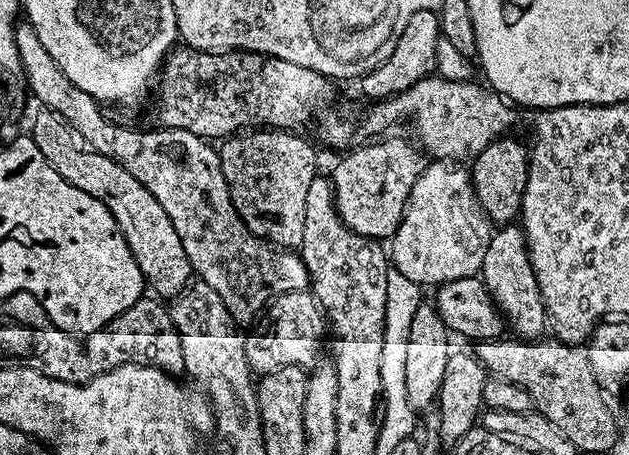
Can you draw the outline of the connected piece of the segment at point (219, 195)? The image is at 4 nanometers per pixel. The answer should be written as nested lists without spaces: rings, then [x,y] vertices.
[[[26,20],[17,25],[16,43],[23,81],[32,89],[33,96],[40,101],[39,105],[45,110],[58,112],[58,116],[64,118],[87,149],[96,150],[102,156],[122,164],[122,168],[126,168],[126,172],[130,172],[130,176],[134,176],[138,184],[146,184],[150,196],[154,196],[154,200],[162,204],[162,209],[165,210],[166,216],[170,216],[178,236],[182,236],[182,248],[186,248],[186,256],[192,265],[193,275],[199,281],[210,284],[210,288],[214,288],[214,292],[222,296],[222,304],[226,304],[230,316],[237,324],[255,323],[268,303],[273,298],[282,296],[282,292],[309,289],[306,264],[296,250],[286,250],[264,238],[255,238],[246,228],[246,224],[240,219],[230,200],[226,176],[222,176],[219,149],[209,139],[199,138],[194,136],[194,132],[185,130],[163,128],[135,130],[132,126],[119,126],[100,111],[103,110],[101,103],[86,92],[82,92],[82,88],[78,88],[78,84],[74,84],[74,80],[70,80],[70,76],[66,76],[66,72],[58,68],[54,56],[50,56],[42,40],[38,40],[38,32]]]

